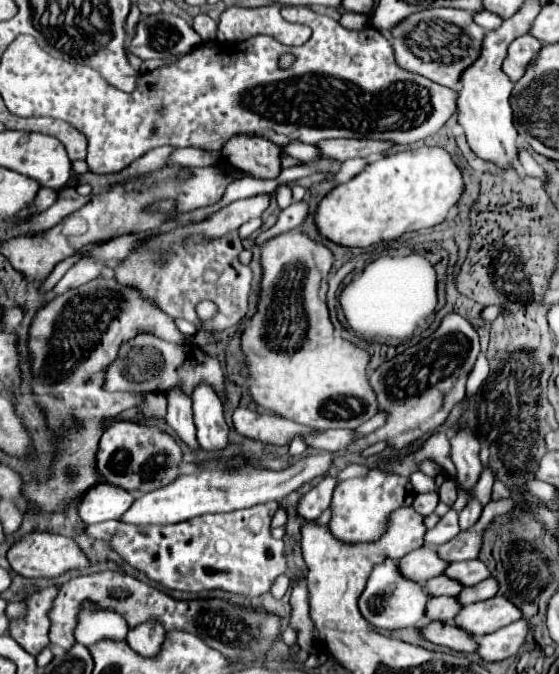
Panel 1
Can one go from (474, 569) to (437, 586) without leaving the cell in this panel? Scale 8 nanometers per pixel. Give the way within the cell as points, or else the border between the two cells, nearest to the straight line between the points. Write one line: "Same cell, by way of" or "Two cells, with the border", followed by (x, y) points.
Two cells, with the border (444, 573), (446, 576), (448, 576), (448, 578), (453, 578), (454, 580), (461, 582), (463, 587)

